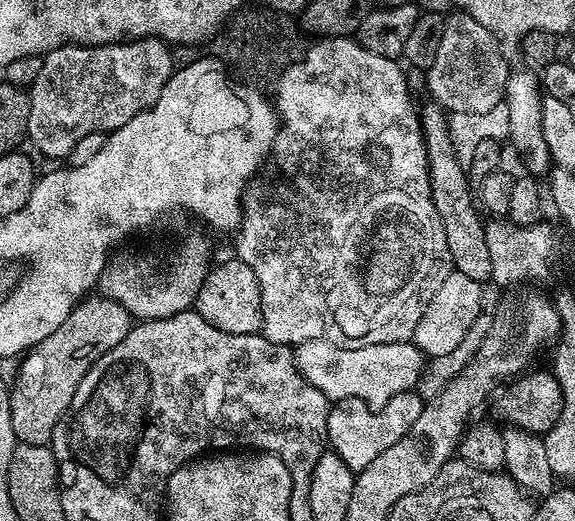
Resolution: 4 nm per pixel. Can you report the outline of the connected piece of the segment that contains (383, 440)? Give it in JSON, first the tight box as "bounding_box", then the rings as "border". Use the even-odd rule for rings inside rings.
{"bounding_box":[326,390,423,472],"border":[[[414,390],[392,396],[388,404],[377,409],[371,408],[366,402],[351,401],[349,398],[337,399],[331,405],[328,416],[326,441],[329,449],[338,454],[350,470],[357,472],[368,468],[368,464],[372,464],[372,460],[376,460],[380,452],[392,448],[392,444],[396,444],[396,440],[400,440],[400,436],[404,436],[404,432],[408,432],[412,424],[416,424],[423,405],[423,398]]]}

